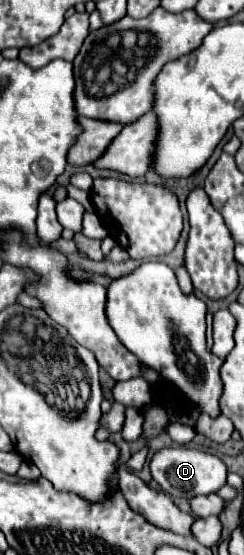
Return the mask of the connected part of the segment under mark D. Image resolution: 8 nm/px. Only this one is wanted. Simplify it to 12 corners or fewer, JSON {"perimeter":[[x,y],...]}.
{"perimeter":[[187,447],[153,455],[167,495],[217,493],[227,481],[219,457]]}

